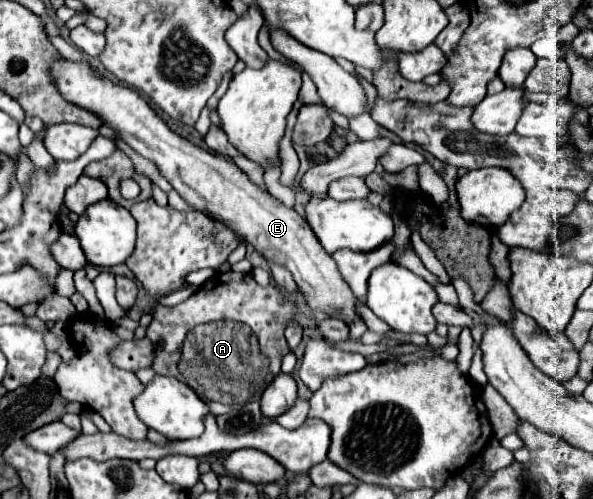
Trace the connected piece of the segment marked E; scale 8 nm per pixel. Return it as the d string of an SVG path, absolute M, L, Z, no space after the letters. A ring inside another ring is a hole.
M70 60L54 64L52 72L58 90L66 100L78 106L86 106L102 118L104 126L110 126L112 130L120 132L126 144L130 144L138 154L158 166L162 176L190 206L202 210L210 218L220 220L234 232L242 234L246 242L254 244L254 248L266 260L274 260L286 266L292 272L300 292L306 296L310 308L322 310L328 316L332 316L334 310L342 308L342 314L346 316L348 324L360 318L356 312L356 296L350 292L342 276L338 276L338 268L334 268L332 256L326 254L320 240L300 214L282 206L274 196L262 192L256 184L248 180L248 176L236 164L212 156L190 140L174 134L166 126L166 122L154 114L148 102L140 98L132 88L114 84L112 80L92 72L86 64Z

